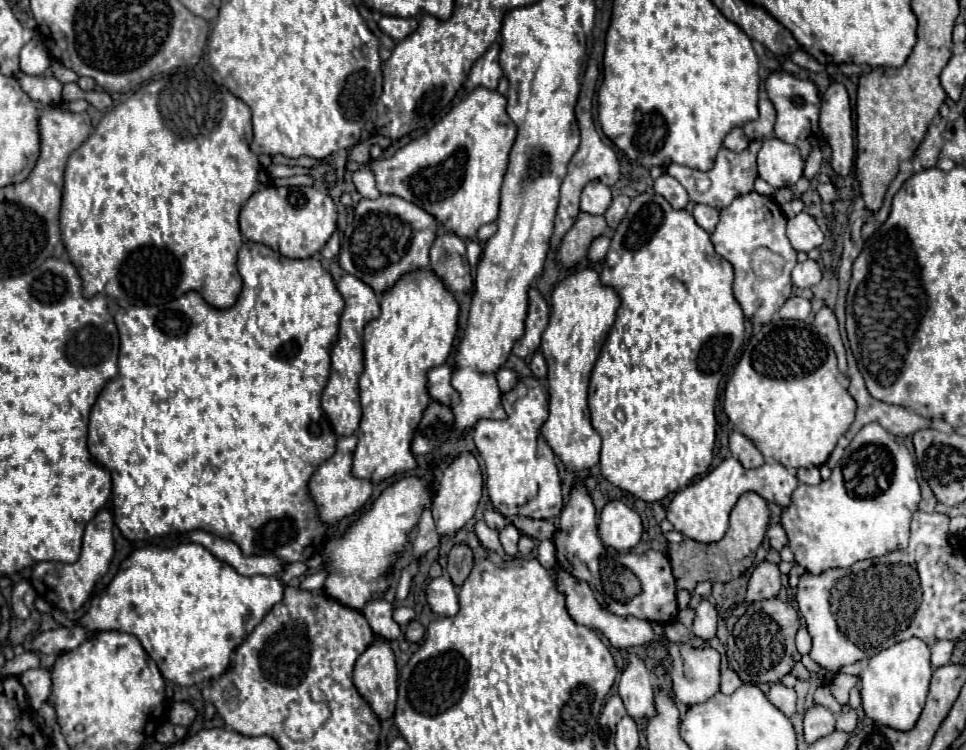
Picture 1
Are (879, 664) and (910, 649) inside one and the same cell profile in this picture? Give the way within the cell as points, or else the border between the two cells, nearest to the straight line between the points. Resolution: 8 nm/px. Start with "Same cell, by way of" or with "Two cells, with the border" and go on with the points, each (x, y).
Same cell, by way of (896, 659)

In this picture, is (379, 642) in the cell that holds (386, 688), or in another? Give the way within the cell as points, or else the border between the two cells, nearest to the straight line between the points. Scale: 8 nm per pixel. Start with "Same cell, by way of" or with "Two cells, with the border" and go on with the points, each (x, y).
Same cell, by way of (384, 671)

